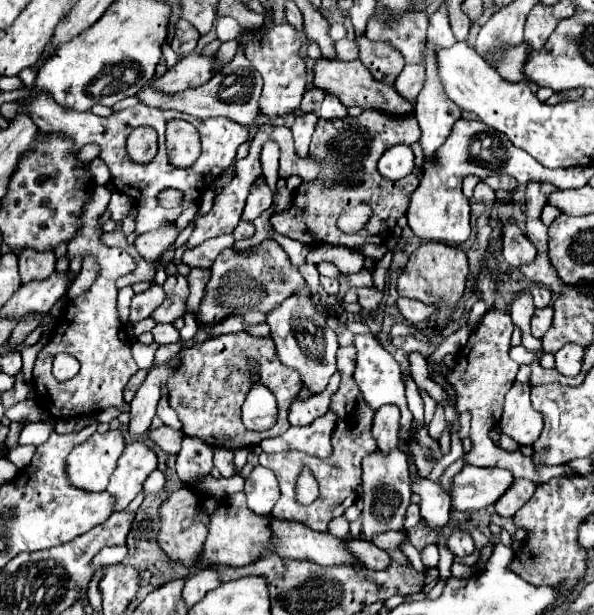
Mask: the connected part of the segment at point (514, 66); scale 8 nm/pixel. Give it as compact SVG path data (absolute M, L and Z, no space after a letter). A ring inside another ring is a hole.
M522 42L520 46L514 46L514 48L508 48L508 50L500 52L500 56L494 58L494 62L498 62L494 66L500 72L500 76L504 76L510 82L526 80L524 74L522 74L526 54L528 54L528 46L526 46L526 42Z

